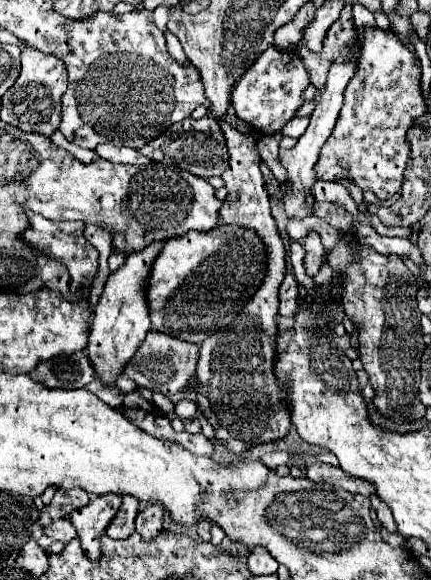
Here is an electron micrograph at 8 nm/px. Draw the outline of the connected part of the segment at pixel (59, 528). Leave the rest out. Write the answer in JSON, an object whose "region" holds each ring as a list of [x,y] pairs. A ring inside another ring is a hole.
{"region":[[[57,518],[57,520],[53,520],[53,526],[49,528],[49,530],[43,530],[47,536],[51,536],[53,540],[59,540],[59,542],[63,542],[63,544],[69,544],[75,536],[77,536],[77,532],[75,532],[75,528],[71,526],[71,522],[67,520],[67,518]]]}

